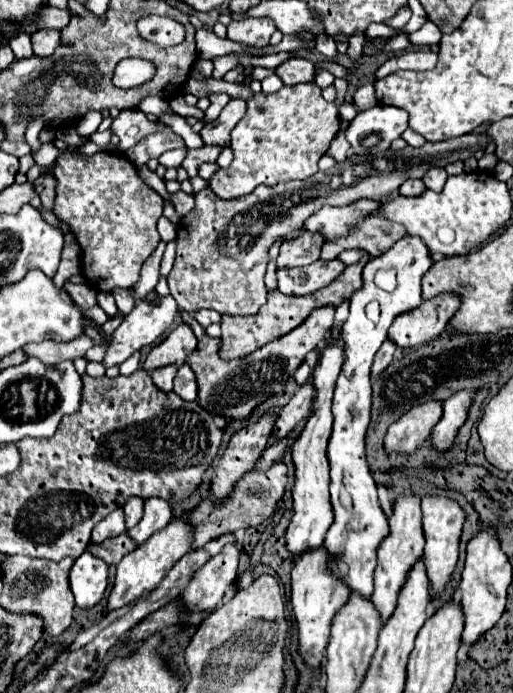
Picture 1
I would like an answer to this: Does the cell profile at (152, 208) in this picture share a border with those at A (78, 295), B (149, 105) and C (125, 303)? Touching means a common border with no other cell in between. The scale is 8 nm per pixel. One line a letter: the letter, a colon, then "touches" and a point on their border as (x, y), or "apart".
A: touches (91, 286)
B: apart
C: touches (120, 288)

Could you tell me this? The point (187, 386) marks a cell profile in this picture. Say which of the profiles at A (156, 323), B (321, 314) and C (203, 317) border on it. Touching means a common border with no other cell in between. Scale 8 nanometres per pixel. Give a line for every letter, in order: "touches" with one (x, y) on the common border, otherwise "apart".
A: apart
B: touches (195, 378)
C: apart

